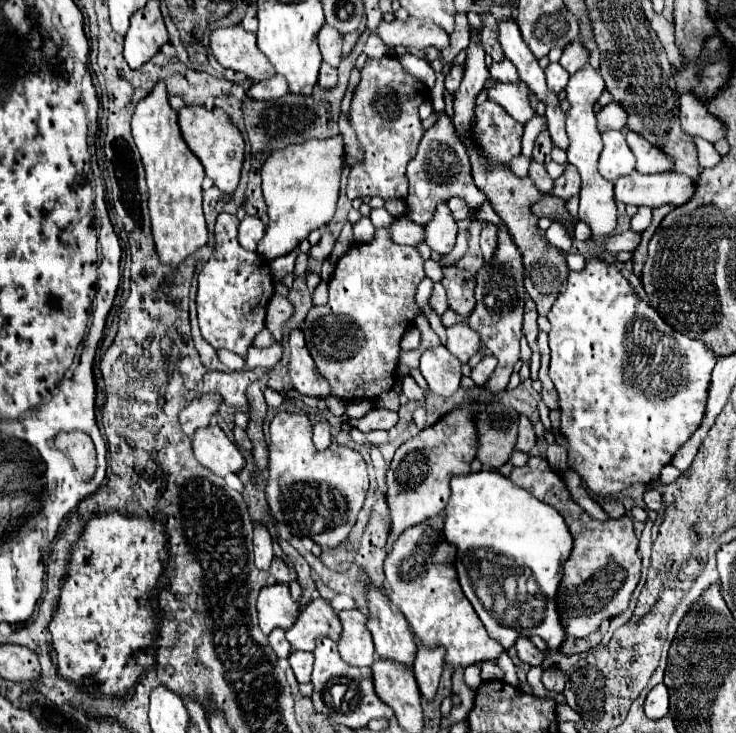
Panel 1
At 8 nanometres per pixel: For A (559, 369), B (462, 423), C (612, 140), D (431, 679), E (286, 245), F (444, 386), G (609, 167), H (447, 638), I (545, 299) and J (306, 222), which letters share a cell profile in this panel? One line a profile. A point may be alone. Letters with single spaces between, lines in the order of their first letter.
A
B
C G
D
E J
F
H
I

